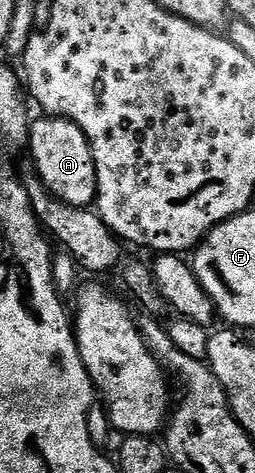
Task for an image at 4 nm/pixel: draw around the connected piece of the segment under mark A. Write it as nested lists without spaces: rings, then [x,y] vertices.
[[[34,119],[29,129],[27,152],[33,155],[31,164],[55,198],[73,207],[88,209],[97,198],[97,171],[89,139],[70,120],[44,119]]]

